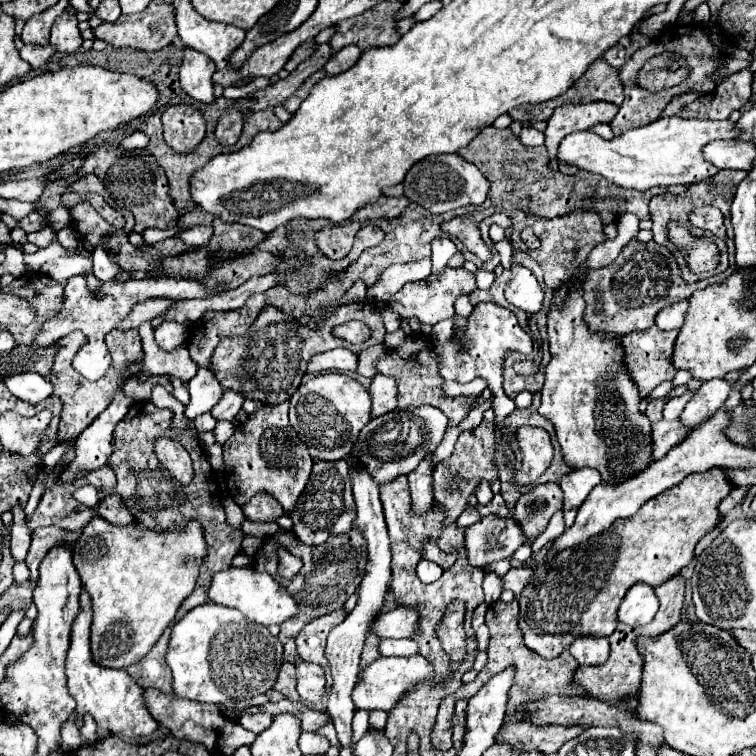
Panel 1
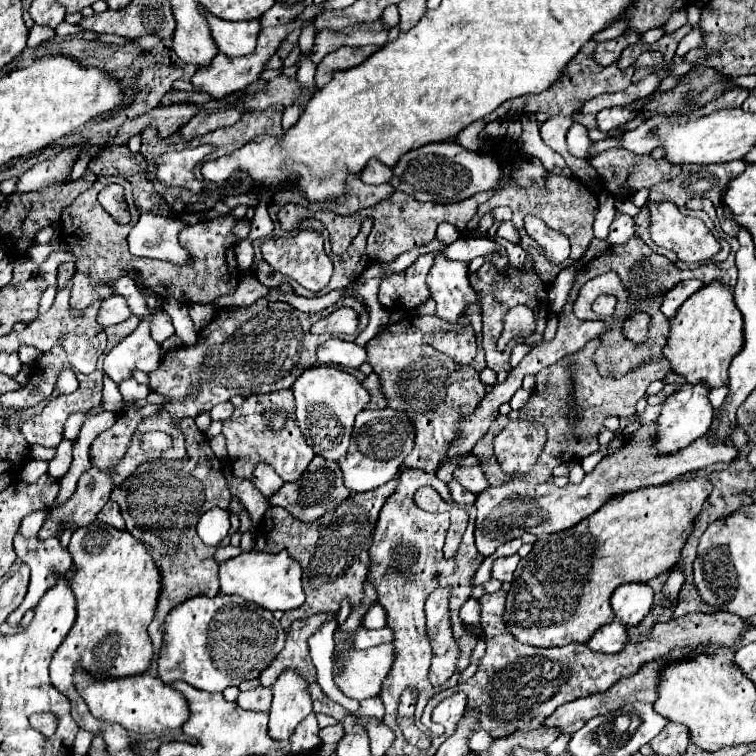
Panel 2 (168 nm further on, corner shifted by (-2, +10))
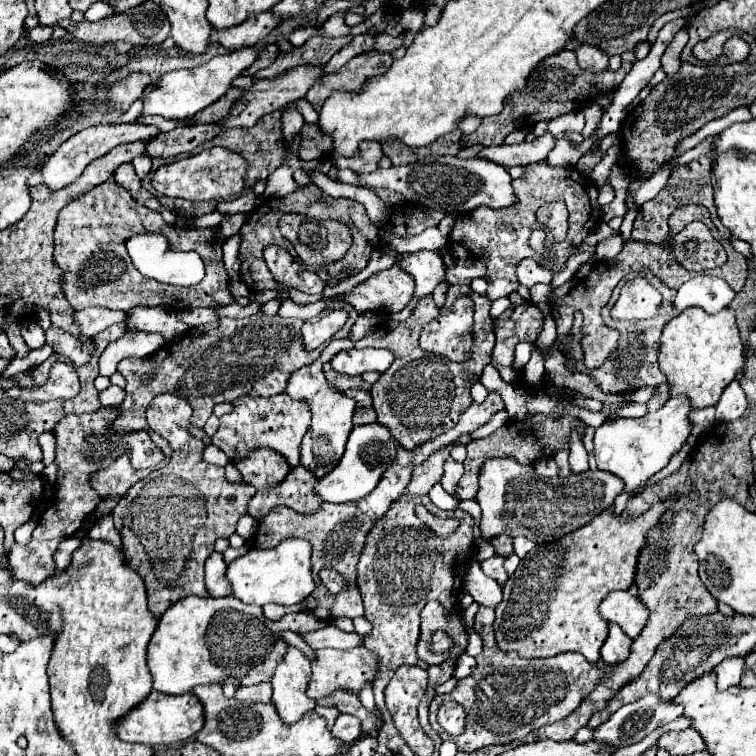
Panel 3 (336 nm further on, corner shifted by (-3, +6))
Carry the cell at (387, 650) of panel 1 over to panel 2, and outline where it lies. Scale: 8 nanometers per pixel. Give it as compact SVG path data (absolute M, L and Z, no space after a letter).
M380 628L380 630L358 630L358 634L354 634L354 648L372 648L378 644L386 644L394 640L394 632L388 628Z

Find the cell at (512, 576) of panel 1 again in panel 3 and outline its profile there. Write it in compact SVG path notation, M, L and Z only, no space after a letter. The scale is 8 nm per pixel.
M491 556L491 558L487 558L487 560L481 562L481 568L483 568L483 572L487 576L491 576L493 580L497 580L503 586L503 582L507 582L507 578L509 578L509 574L507 574L507 570L505 570L503 564L505 564L505 558Z

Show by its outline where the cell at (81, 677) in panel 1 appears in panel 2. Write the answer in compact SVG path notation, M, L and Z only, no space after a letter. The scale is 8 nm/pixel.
M76 672L74 682L76 682L78 694L84 698L86 706L94 718L116 722L130 732L150 734L150 732L162 732L162 730L176 730L188 720L186 698L172 686L168 686L162 680L148 676L148 674L96 682L90 678L90 674Z

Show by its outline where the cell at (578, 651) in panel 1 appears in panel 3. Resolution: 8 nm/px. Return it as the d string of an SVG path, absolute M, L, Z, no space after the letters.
M609 624L609 636L601 646L601 660L611 664L619 664L627 660L631 654L631 642L633 640L621 630L621 626Z

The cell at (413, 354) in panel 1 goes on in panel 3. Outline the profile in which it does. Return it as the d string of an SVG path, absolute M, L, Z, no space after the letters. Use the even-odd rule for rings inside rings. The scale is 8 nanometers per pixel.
M451 286L449 288L449 292L447 292L447 302L445 302L445 306L443 306L443 310L441 308L437 308L435 306L435 302L431 300L431 298L423 298L419 304L417 304L417 308L413 310L413 314L405 320L405 322L393 322L393 320L387 320L387 322L383 322L371 336L367 336L367 338L363 338L363 340L359 340L355 346L357 348L387 348L387 350L391 350L393 354L395 354L395 362L391 364L391 368L389 370L385 370L383 372L383 376L371 386L371 396L373 396L373 406L375 406L375 412L377 412L377 420L381 422L381 424L385 424L385 426L389 426L389 430L393 432L393 436L397 438L397 442L405 448L405 450L415 450L415 448L419 448L423 442L427 442L427 440L431 440L431 436L439 436L439 434L443 434L445 430L449 430L451 426L453 426L453 422L449 422L449 420L459 420L459 416L471 406L471 402L473 402L473 398L471 398L471 394L469 394L469 388L475 384L475 382L479 382L479 378L481 378L481 372L483 372L483 368L491 362L491 352L493 352L493 346L495 346L495 334L493 334L493 326L491 326L491 316L489 316L489 302L487 302L487 298L485 296L481 296L481 294L477 294L477 292L473 292L469 286ZM459 296L469 296L469 298L473 298L473 302L475 302L475 296L477 296L477 302L475 302L475 342L473 342L473 354L471 354L471 360L469 362L465 362L465 366L457 366L455 362L451 362L449 358L445 358L445 356L437 356L437 354L427 354L425 350L421 350L419 346L417 346L417 340L419 340L419 334L421 334L421 330L423 330L423 326L425 324L429 324L433 318L437 318L443 310L451 310L451 306L453 306L453 302L459 298Z

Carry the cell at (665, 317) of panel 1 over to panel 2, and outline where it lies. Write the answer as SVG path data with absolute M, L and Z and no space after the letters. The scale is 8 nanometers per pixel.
M684 280L684 282L680 282L678 286L674 286L670 292L666 292L666 296L664 296L664 302L662 302L662 312L668 316L668 318L672 318L676 312L678 312L678 308L694 294L694 292L698 292L700 288L704 286L704 282L702 280Z

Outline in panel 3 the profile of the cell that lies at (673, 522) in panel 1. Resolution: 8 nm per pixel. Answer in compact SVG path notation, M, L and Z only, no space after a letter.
M667 498L657 502L647 512L639 516L625 518L615 514L613 508L603 510L587 526L559 538L559 542L537 544L517 566L513 576L503 586L503 600L497 604L495 612L495 638L497 644L509 652L515 650L523 658L547 658L559 652L581 652L589 662L599 660L599 648L607 638L607 622L599 614L601 600L613 590L629 590L635 582L637 562L641 550L647 546L647 532L663 522L663 514L675 506L677 498Z

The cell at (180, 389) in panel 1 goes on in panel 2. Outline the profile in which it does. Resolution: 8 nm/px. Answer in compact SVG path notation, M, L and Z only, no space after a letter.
M148 318L138 324L138 328L126 336L118 346L114 346L104 358L104 372L114 380L122 382L132 378L132 370L144 368L156 370L160 364L160 344L150 338Z

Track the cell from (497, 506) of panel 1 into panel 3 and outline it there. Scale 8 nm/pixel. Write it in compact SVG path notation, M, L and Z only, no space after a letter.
M447 458L447 466L445 466L445 472L443 472L441 484L443 484L443 488L449 494L455 494L457 492L461 476L463 476L463 464L457 464L453 458Z

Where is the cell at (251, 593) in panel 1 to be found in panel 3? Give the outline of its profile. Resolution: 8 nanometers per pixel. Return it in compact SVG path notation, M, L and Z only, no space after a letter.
M289 538L269 550L251 548L245 556L233 560L227 566L227 582L231 584L233 596L245 604L255 604L255 606L299 604L315 588L311 578L311 544L307 540Z

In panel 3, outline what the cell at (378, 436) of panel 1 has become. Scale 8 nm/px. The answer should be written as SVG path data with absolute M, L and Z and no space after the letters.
M375 422L375 424L355 426L349 434L343 458L327 476L319 480L319 486L315 488L315 492L325 502L333 502L333 504L355 502L359 498L365 498L371 490L375 490L383 472L391 466L391 460L395 460L395 454L397 454L397 442L385 424Z

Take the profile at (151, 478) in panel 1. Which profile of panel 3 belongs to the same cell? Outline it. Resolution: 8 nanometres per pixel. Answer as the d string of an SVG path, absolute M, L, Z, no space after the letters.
M159 394L151 402L147 410L147 422L153 432L161 434L165 440L171 442L171 448L173 448L171 464L154 471L145 480L139 480L135 486L131 486L131 490L127 490L127 494L113 508L115 528L123 536L125 558L129 566L143 576L145 586L147 586L149 612L155 618L161 618L161 614L181 598L187 598L191 594L201 596L201 598L209 596L205 588L205 578L203 578L205 560L213 552L217 538L229 538L235 532L237 520L243 514L247 514L247 504L257 492L249 484L229 484L223 476L221 466L207 464L203 460L205 444L187 432L189 420L191 420L191 406L179 396Z

